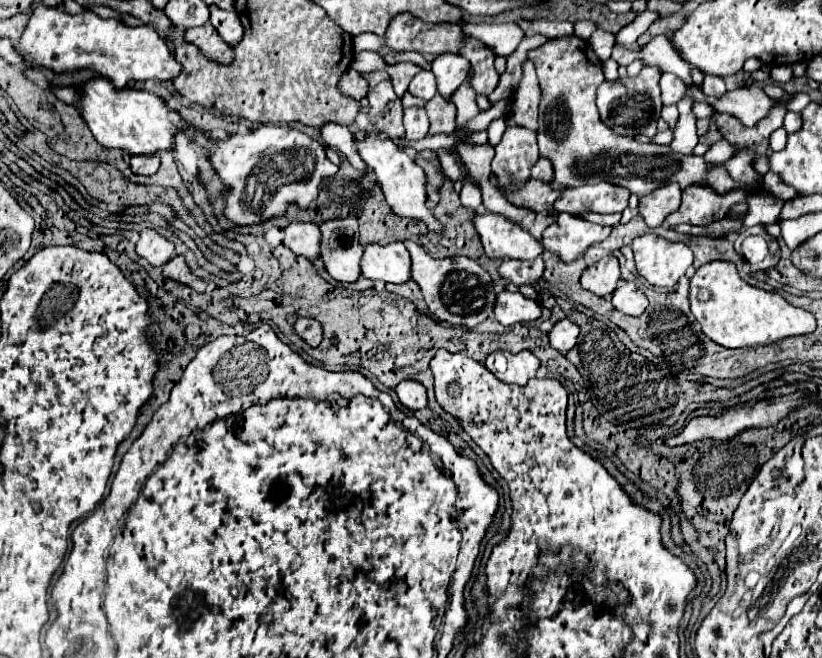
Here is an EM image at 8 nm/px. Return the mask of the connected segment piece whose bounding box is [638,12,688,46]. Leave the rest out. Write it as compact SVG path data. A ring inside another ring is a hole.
M678 12L678 14L672 14L672 16L666 16L666 18L658 18L640 38L638 38L638 46L644 46L648 44L654 36L658 34L668 34L668 32L676 32L682 28L682 22L686 22L686 12Z

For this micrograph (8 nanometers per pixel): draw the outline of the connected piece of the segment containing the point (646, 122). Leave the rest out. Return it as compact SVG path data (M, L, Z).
M644 66L636 78L620 78L614 82L606 82L598 86L596 106L600 110L600 118L606 126L610 126L616 134L646 134L654 138L658 134L656 122L660 118L662 102L660 102L660 76L662 70L658 66Z

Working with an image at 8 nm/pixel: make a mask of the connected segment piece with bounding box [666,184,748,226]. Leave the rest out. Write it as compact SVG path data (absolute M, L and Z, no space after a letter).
M690 186L682 194L682 206L676 214L670 214L666 218L666 226L678 226L678 224L694 224L694 226L708 226L712 222L718 222L726 216L728 208L740 200L744 200L748 194L744 190L734 190L724 196L718 196L708 186Z

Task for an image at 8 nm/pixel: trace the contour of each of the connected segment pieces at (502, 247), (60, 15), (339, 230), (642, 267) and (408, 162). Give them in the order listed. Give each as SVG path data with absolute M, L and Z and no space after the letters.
M478 214L474 226L482 238L484 250L490 258L514 258L532 260L544 254L544 246L522 230L516 222L498 214Z
M42 2L32 6L30 20L14 48L28 68L48 68L56 74L92 70L108 78L116 90L122 90L130 80L172 80L182 68L152 26L132 28L118 20L104 20L94 12L72 16L62 8L50 8Z
M328 220L322 230L322 260L328 274L344 284L360 278L360 260L364 246L358 240L358 220Z
M656 234L638 236L632 250L638 274L658 288L676 286L694 262L694 254L686 244L668 242Z
M366 136L364 140L356 140L356 148L366 162L366 166L374 172L388 206L392 208L394 214L404 216L404 218L414 218L422 220L430 232L442 234L444 226L434 218L432 210L426 206L426 172L402 150L398 148L390 138L380 138L380 136Z

